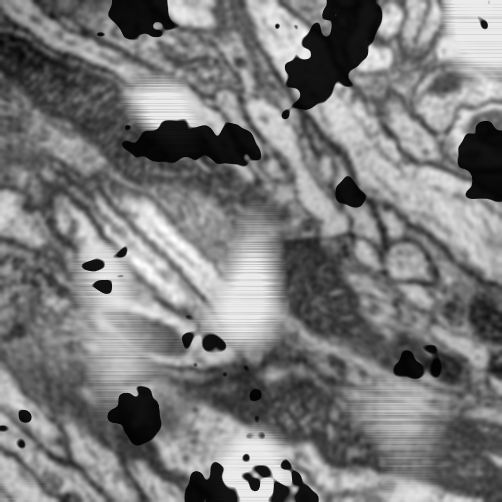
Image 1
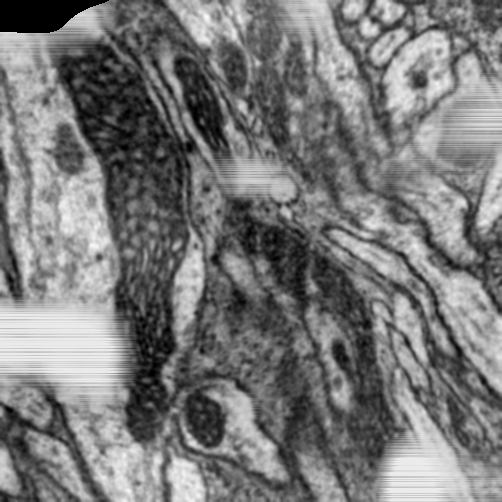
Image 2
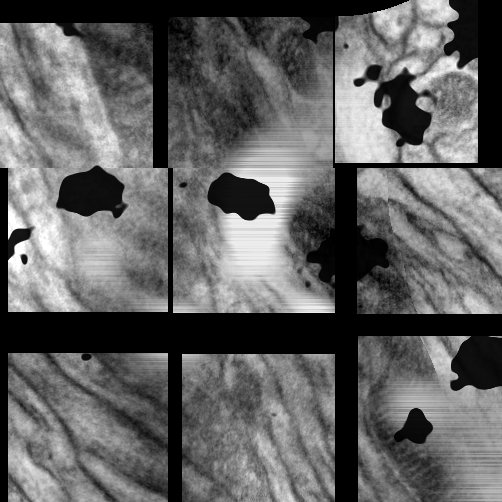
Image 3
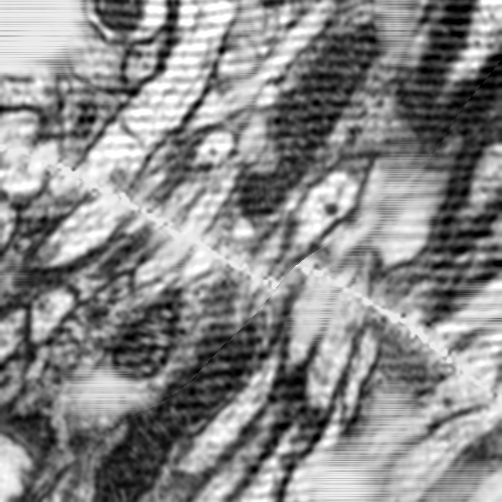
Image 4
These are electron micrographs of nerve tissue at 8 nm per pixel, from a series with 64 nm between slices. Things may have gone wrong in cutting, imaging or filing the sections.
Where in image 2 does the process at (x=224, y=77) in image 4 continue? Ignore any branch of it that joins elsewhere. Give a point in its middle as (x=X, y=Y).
(x=284, y=189)

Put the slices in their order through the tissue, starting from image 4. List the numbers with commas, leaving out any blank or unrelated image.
4, 3, 1, 2

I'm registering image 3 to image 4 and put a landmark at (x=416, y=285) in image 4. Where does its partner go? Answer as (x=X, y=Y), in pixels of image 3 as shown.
(x=189, y=371)

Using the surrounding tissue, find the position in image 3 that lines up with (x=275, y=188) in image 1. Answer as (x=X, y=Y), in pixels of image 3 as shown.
(x=425, y=283)

